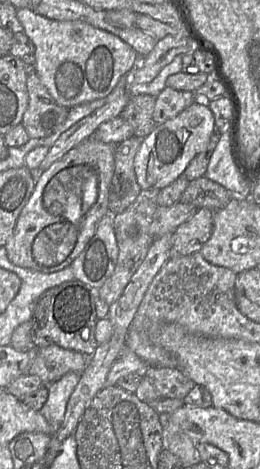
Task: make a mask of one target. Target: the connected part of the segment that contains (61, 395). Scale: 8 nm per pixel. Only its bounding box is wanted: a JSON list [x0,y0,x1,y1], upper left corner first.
[39,372,80,427]

